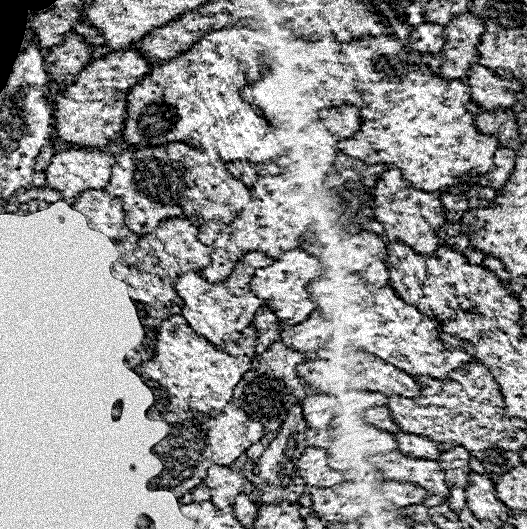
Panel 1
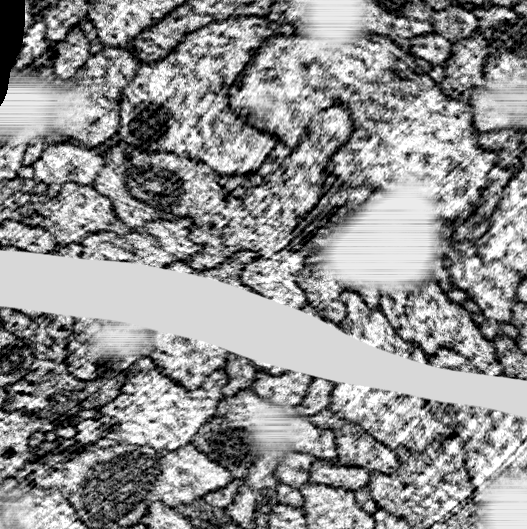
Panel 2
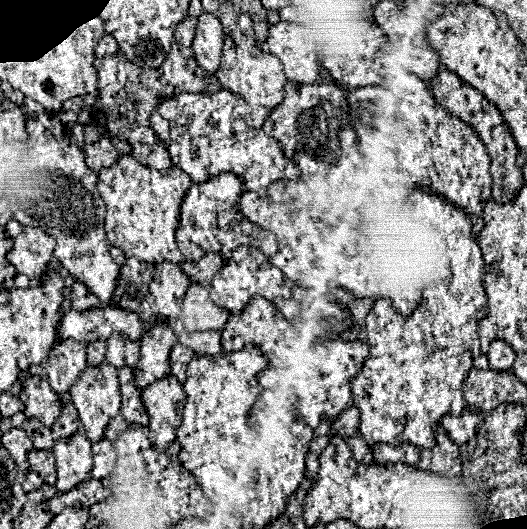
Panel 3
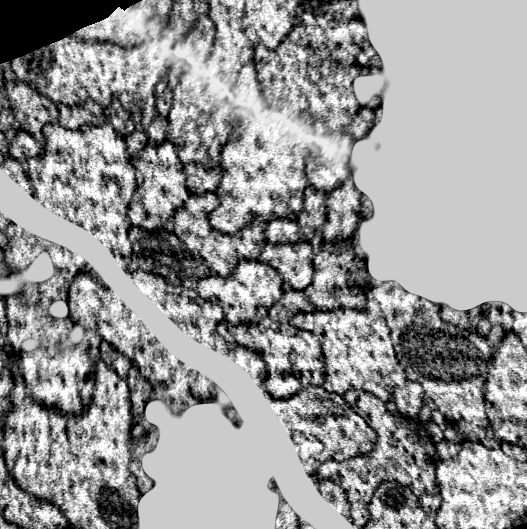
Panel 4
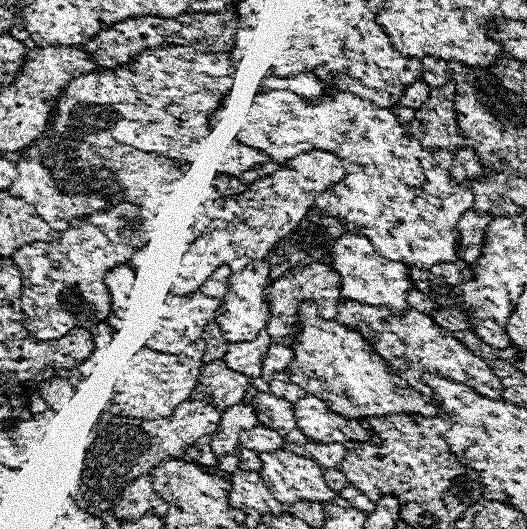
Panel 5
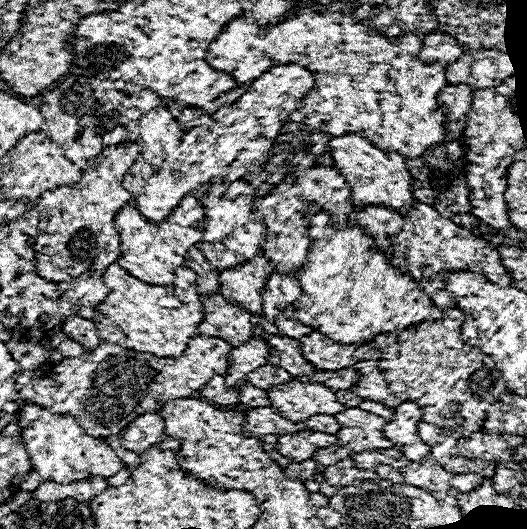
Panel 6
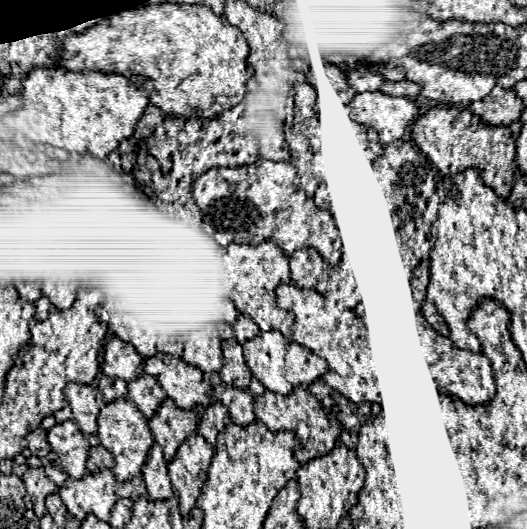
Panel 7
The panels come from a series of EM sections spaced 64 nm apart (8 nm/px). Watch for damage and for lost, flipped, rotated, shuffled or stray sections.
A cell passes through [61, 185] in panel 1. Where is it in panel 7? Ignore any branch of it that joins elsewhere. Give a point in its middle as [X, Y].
[389, 114]

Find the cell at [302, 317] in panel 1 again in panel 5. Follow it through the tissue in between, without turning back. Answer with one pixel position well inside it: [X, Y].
[243, 315]

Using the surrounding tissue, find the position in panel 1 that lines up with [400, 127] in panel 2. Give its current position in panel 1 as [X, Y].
[408, 115]

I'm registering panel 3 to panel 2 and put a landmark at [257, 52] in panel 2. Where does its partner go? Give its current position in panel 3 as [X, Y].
[456, 196]

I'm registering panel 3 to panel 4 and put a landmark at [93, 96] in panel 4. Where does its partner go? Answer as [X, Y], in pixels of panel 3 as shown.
[383, 477]

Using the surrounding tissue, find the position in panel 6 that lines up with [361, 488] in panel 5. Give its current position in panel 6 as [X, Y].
[373, 399]

